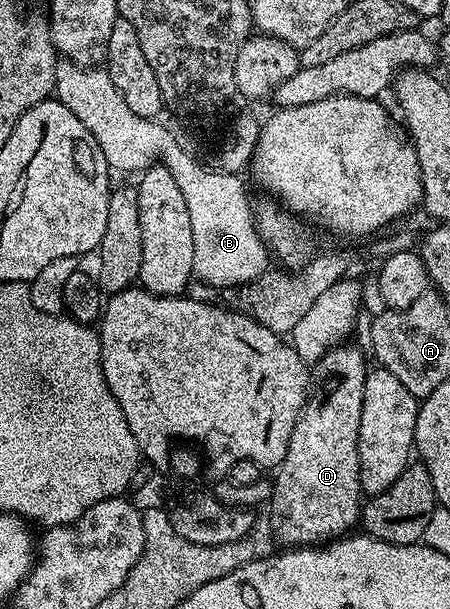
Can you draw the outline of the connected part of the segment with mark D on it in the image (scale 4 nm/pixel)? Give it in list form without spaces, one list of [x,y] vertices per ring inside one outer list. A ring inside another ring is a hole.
[[[352,343],[330,349],[313,369],[313,392],[309,404],[299,414],[285,451],[285,459],[274,470],[271,509],[271,533],[283,547],[315,547],[350,534],[361,521],[361,494],[359,482],[359,428],[361,407],[365,399],[365,379],[369,364],[363,353]]]

